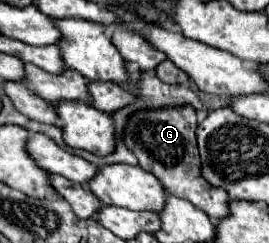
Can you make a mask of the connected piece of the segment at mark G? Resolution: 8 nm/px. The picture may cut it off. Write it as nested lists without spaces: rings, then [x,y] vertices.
[[[191,106],[181,108],[165,108],[165,110],[145,110],[133,114],[127,124],[125,144],[137,156],[139,166],[149,170],[165,184],[165,190],[177,198],[189,200],[193,206],[209,214],[213,220],[221,220],[227,216],[229,210],[229,194],[211,186],[201,176],[201,160],[195,140],[197,130],[197,116]]]

